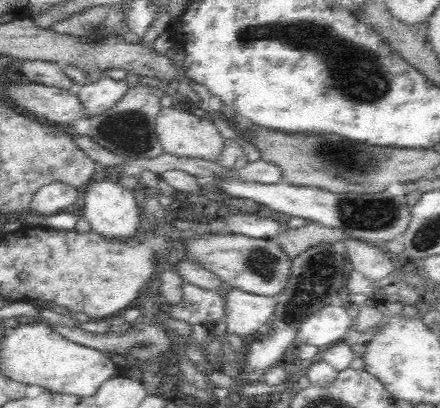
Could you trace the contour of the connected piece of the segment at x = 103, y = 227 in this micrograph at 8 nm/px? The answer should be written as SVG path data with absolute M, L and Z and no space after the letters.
M107 179L91 181L83 188L80 193L85 197L83 216L89 223L90 230L111 241L128 241L137 235L137 229L142 222L140 219L142 210L131 191L132 189L123 187L119 182L109 182Z

